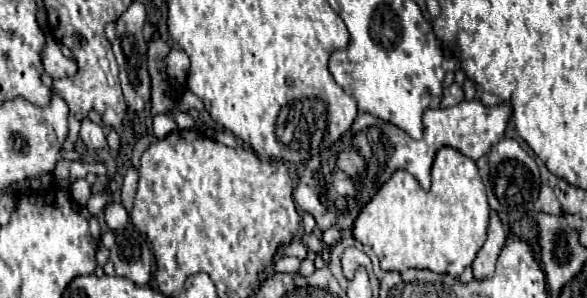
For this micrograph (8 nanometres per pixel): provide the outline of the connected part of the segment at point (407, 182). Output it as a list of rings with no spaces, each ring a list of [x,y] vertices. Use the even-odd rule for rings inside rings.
[[[442,147],[434,157],[430,191],[422,191],[408,171],[398,169],[374,193],[372,201],[364,205],[360,217],[356,217],[352,235],[376,251],[384,271],[418,267],[458,277],[472,265],[478,249],[486,241],[488,215],[490,207],[476,163],[454,147]]]

